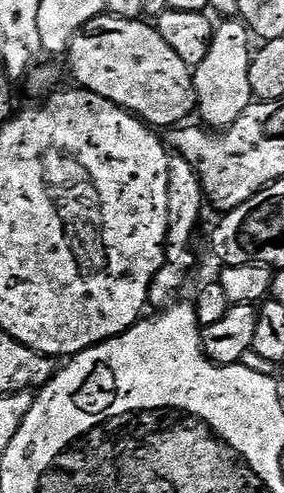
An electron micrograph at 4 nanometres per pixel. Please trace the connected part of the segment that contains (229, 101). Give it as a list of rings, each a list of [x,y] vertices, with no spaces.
[[[229,17],[216,24],[207,57],[193,71],[193,84],[197,90],[197,111],[206,119],[204,122],[213,129],[224,129],[241,116],[254,102],[251,89],[249,49],[251,32],[240,18]]]

